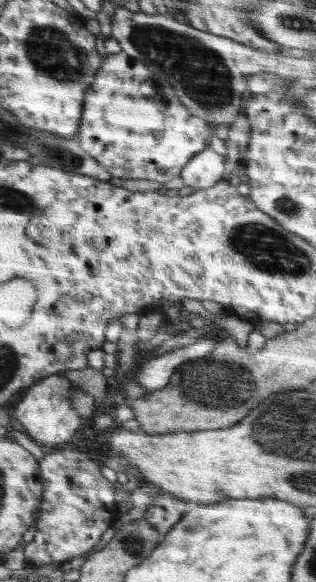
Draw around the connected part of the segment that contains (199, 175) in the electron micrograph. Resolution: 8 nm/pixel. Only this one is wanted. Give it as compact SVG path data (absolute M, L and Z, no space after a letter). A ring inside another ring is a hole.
M205 148L201 154L197 152L189 162L185 164L180 176L185 185L195 190L209 188L223 180L223 156L217 154L212 148Z

